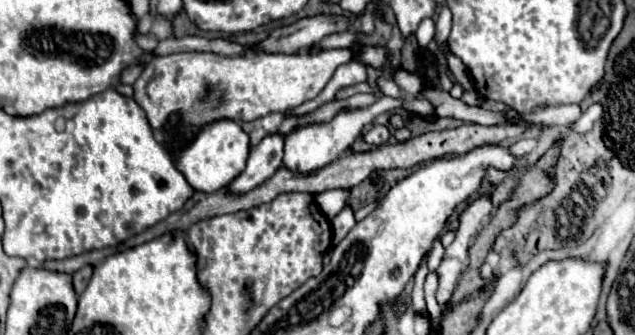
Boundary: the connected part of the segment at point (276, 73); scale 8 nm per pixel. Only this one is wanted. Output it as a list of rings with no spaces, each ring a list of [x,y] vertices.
[[[349,47],[345,49],[327,49],[319,53],[295,53],[295,55],[239,55],[239,57],[217,57],[215,53],[177,53],[177,55],[165,55],[155,57],[139,75],[139,79],[133,83],[133,99],[137,105],[147,113],[147,119],[155,131],[163,131],[163,125],[171,113],[179,113],[183,117],[183,125],[179,127],[179,145],[183,141],[189,141],[195,131],[217,119],[233,119],[237,123],[255,121],[267,113],[283,113],[291,107],[297,107],[313,97],[317,97],[323,87],[333,77],[335,69],[343,63],[349,63],[353,59],[353,51]]]

